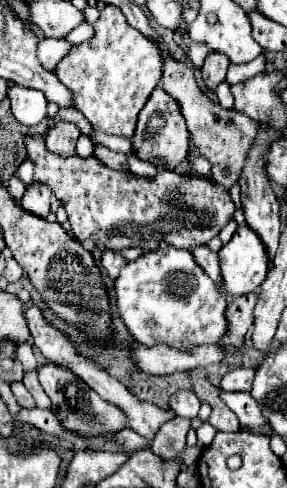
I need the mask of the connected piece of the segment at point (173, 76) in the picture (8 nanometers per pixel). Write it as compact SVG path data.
M168 53L164 59L164 75L160 87L166 89L166 93L170 93L174 99L178 99L192 141L200 149L200 155L204 155L212 165L214 181L232 187L242 175L242 167L256 143L256 137L262 133L262 125L234 109L224 109L222 105L210 101L194 79L194 67L174 59L172 53Z

